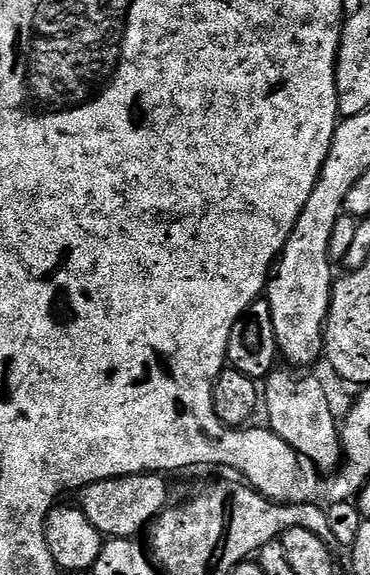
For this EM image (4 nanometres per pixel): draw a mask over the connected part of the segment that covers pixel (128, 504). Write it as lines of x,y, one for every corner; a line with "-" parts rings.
162,473
130,474
124,478
110,478
83,487
78,495
77,505
84,516
108,539
134,539
139,529
150,527
151,523
167,509
167,482

